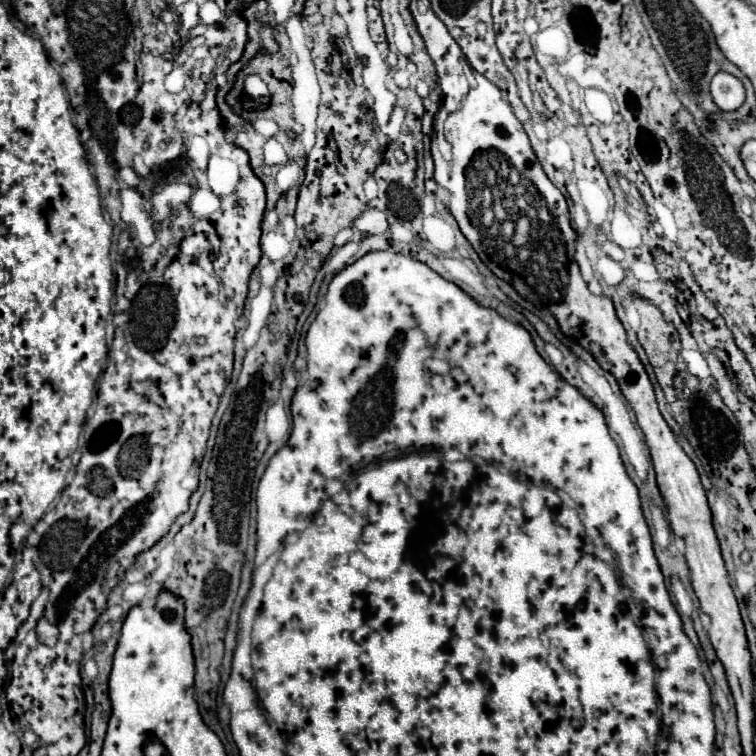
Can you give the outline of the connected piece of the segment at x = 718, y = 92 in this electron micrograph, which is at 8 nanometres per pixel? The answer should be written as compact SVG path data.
M718 72L712 78L710 92L712 92L712 98L714 98L716 106L720 110L726 110L726 112L740 108L744 98L746 98L742 82L736 76L728 74L728 72Z

